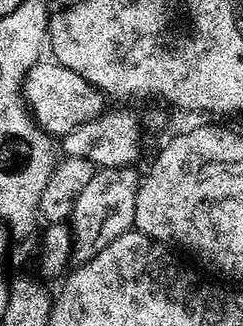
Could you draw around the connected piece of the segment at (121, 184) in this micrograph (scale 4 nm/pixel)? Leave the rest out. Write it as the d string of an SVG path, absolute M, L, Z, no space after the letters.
M135 167L101 168L93 171L88 185L78 194L70 217L72 229L72 259L83 262L94 258L98 250L104 250L122 234L133 231L134 210L142 179Z

